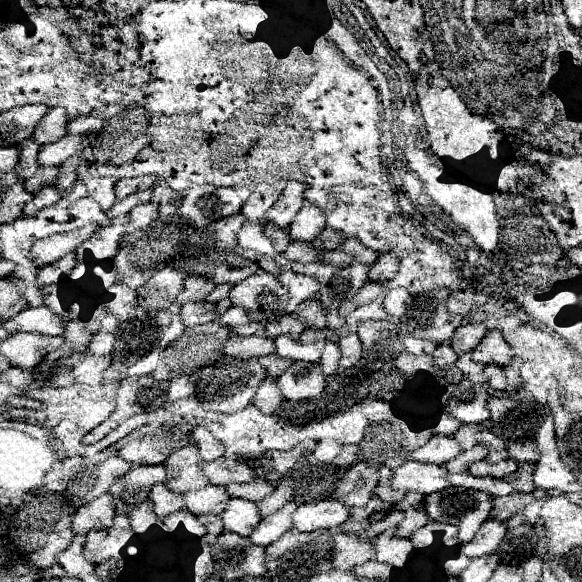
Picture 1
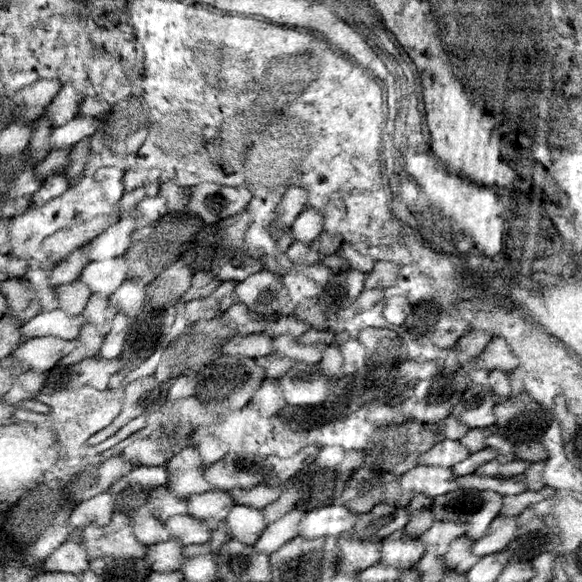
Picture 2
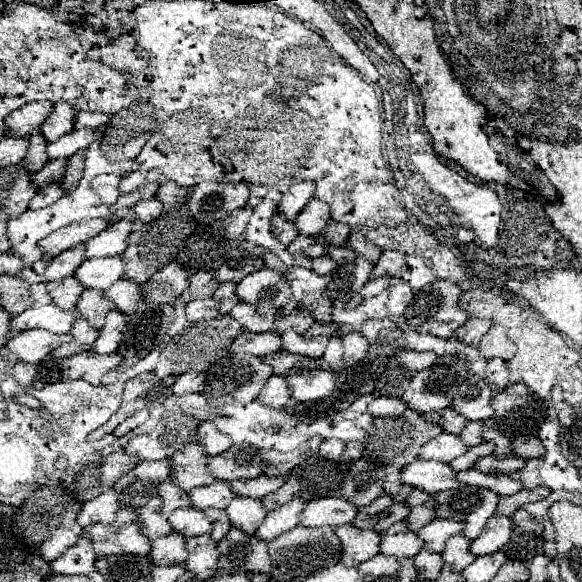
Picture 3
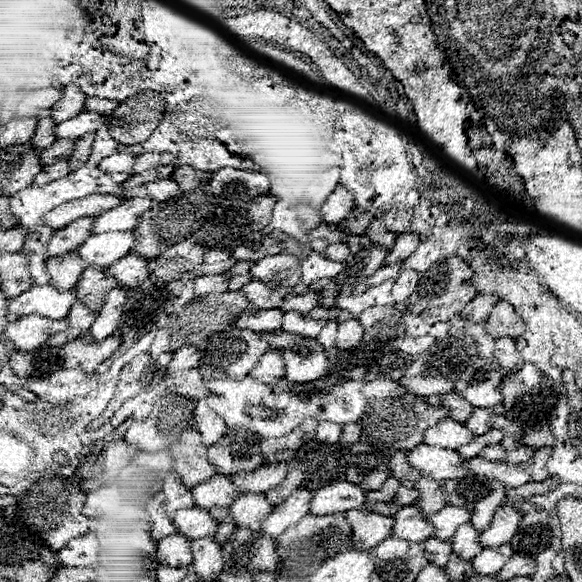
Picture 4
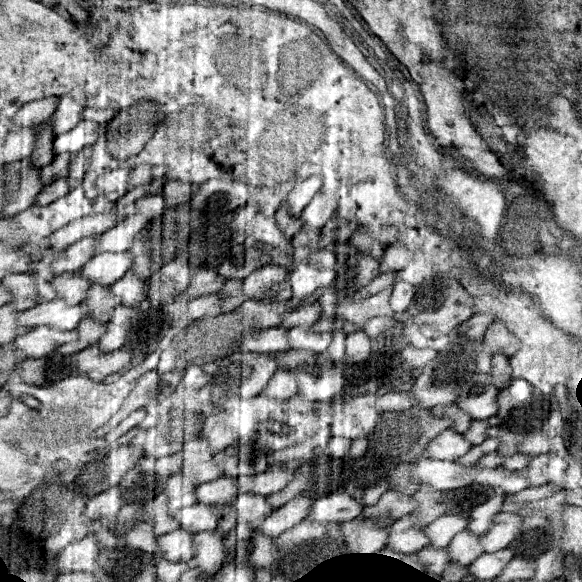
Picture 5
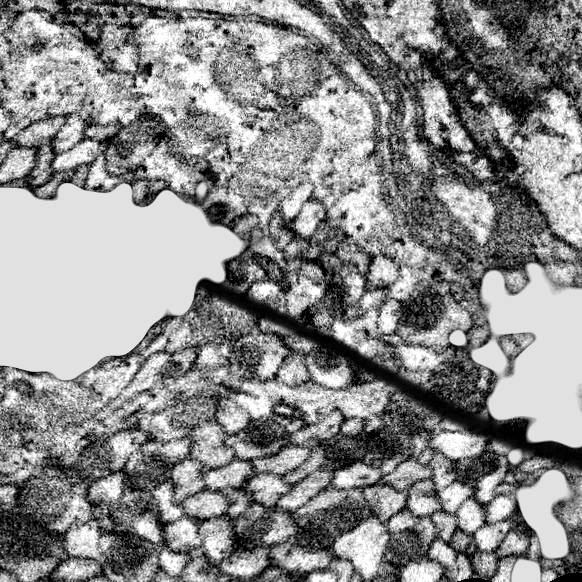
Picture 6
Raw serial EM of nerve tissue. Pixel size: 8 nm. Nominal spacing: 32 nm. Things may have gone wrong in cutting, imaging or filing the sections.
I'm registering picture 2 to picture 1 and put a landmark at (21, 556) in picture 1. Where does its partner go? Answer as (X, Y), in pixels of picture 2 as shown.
(14, 552)

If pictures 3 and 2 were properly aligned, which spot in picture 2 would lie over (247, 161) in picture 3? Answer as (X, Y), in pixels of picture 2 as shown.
(245, 165)

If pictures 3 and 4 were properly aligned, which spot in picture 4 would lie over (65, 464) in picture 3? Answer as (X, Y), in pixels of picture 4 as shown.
(65, 456)

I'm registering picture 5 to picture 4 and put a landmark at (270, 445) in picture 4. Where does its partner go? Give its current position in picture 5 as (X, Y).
(275, 457)

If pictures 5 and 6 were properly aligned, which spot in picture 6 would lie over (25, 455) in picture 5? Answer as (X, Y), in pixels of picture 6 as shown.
(21, 440)

